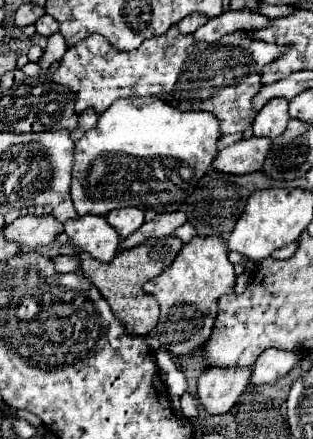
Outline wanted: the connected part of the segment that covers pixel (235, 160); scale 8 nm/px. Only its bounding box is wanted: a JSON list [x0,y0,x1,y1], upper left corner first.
[213,137,271,175]

